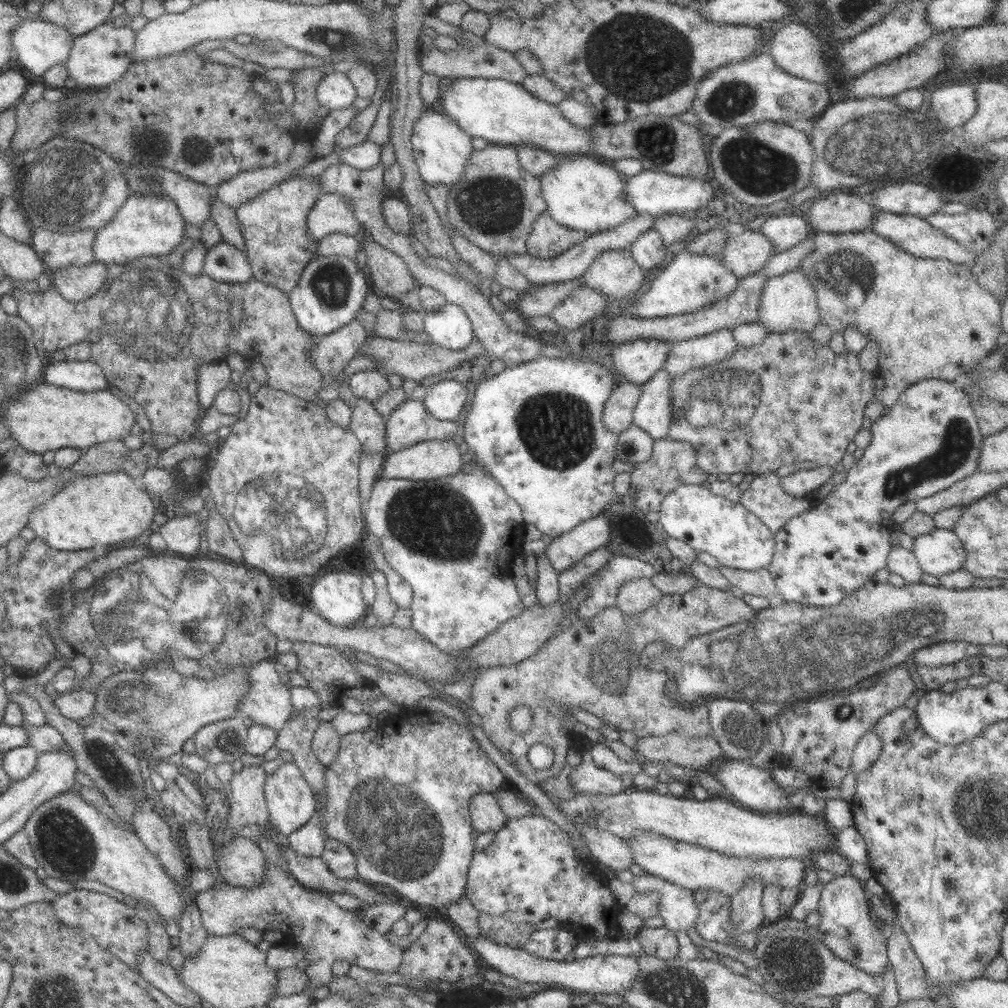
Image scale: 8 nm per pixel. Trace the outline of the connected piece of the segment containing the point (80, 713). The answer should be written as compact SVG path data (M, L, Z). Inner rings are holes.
M81 688L57 693L56 696L51 697L53 706L59 714L73 721L89 718L95 702L94 693Z

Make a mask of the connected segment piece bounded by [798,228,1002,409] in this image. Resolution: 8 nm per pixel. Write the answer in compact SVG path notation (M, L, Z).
M871 228L860 230L855 233L837 233L828 232L812 233L813 251L805 256L800 262L799 271L803 271L812 285L816 288L816 297L818 298L818 307L821 320L819 324L826 324L831 332L841 331L847 327L853 327L861 334L864 334L868 340L874 340L878 344L878 366L877 371L884 380L884 387L881 392L875 392L873 399L879 401L884 409L891 408L897 403L899 394L908 386L911 386L918 380L925 378L938 378L946 381L953 381L955 376L967 372L975 362L982 361L989 353L996 348L997 335L1001 334L1001 302L984 288L980 288L976 281L976 276L970 271L969 267L953 262L929 259L914 258L911 254L897 249L892 242L873 232Z

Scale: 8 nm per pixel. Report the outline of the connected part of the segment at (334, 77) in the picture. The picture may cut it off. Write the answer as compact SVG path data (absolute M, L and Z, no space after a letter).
M339 71L325 72L315 87L317 103L329 112L351 107L356 98L351 81Z

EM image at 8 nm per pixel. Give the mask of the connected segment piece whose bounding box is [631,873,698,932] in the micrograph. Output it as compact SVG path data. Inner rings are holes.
M646 873L634 876L631 884L635 893L650 890L658 894L657 915L662 918L667 930L686 931L690 926L694 927L698 910L691 891Z

